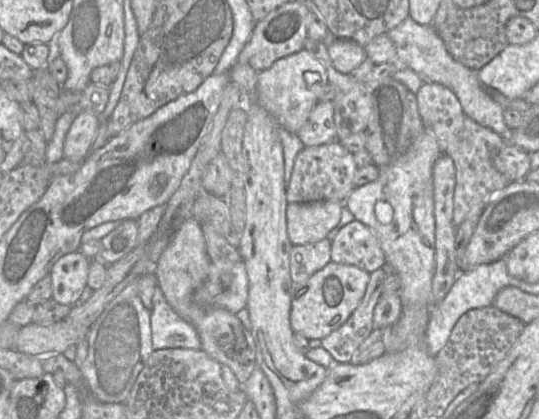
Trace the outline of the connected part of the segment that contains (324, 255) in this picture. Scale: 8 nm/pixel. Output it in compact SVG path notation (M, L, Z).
M331 240L293 245L290 250L290 276L293 284L305 283L331 261Z

